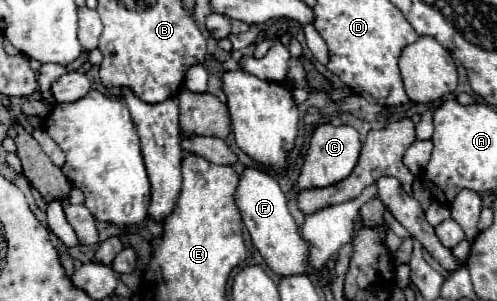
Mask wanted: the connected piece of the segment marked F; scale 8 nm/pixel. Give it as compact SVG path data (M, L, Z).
M245 170L239 186L237 186L237 208L241 210L243 222L251 234L251 240L255 244L255 248L261 252L261 256L265 258L267 266L279 276L279 278L287 278L287 276L297 276L297 274L307 274L307 276L315 276L319 284L333 284L335 274L327 268L315 270L311 266L309 254L311 254L311 242L307 238L301 236L293 216L287 210L287 198L281 192L279 184L267 176L261 170Z

